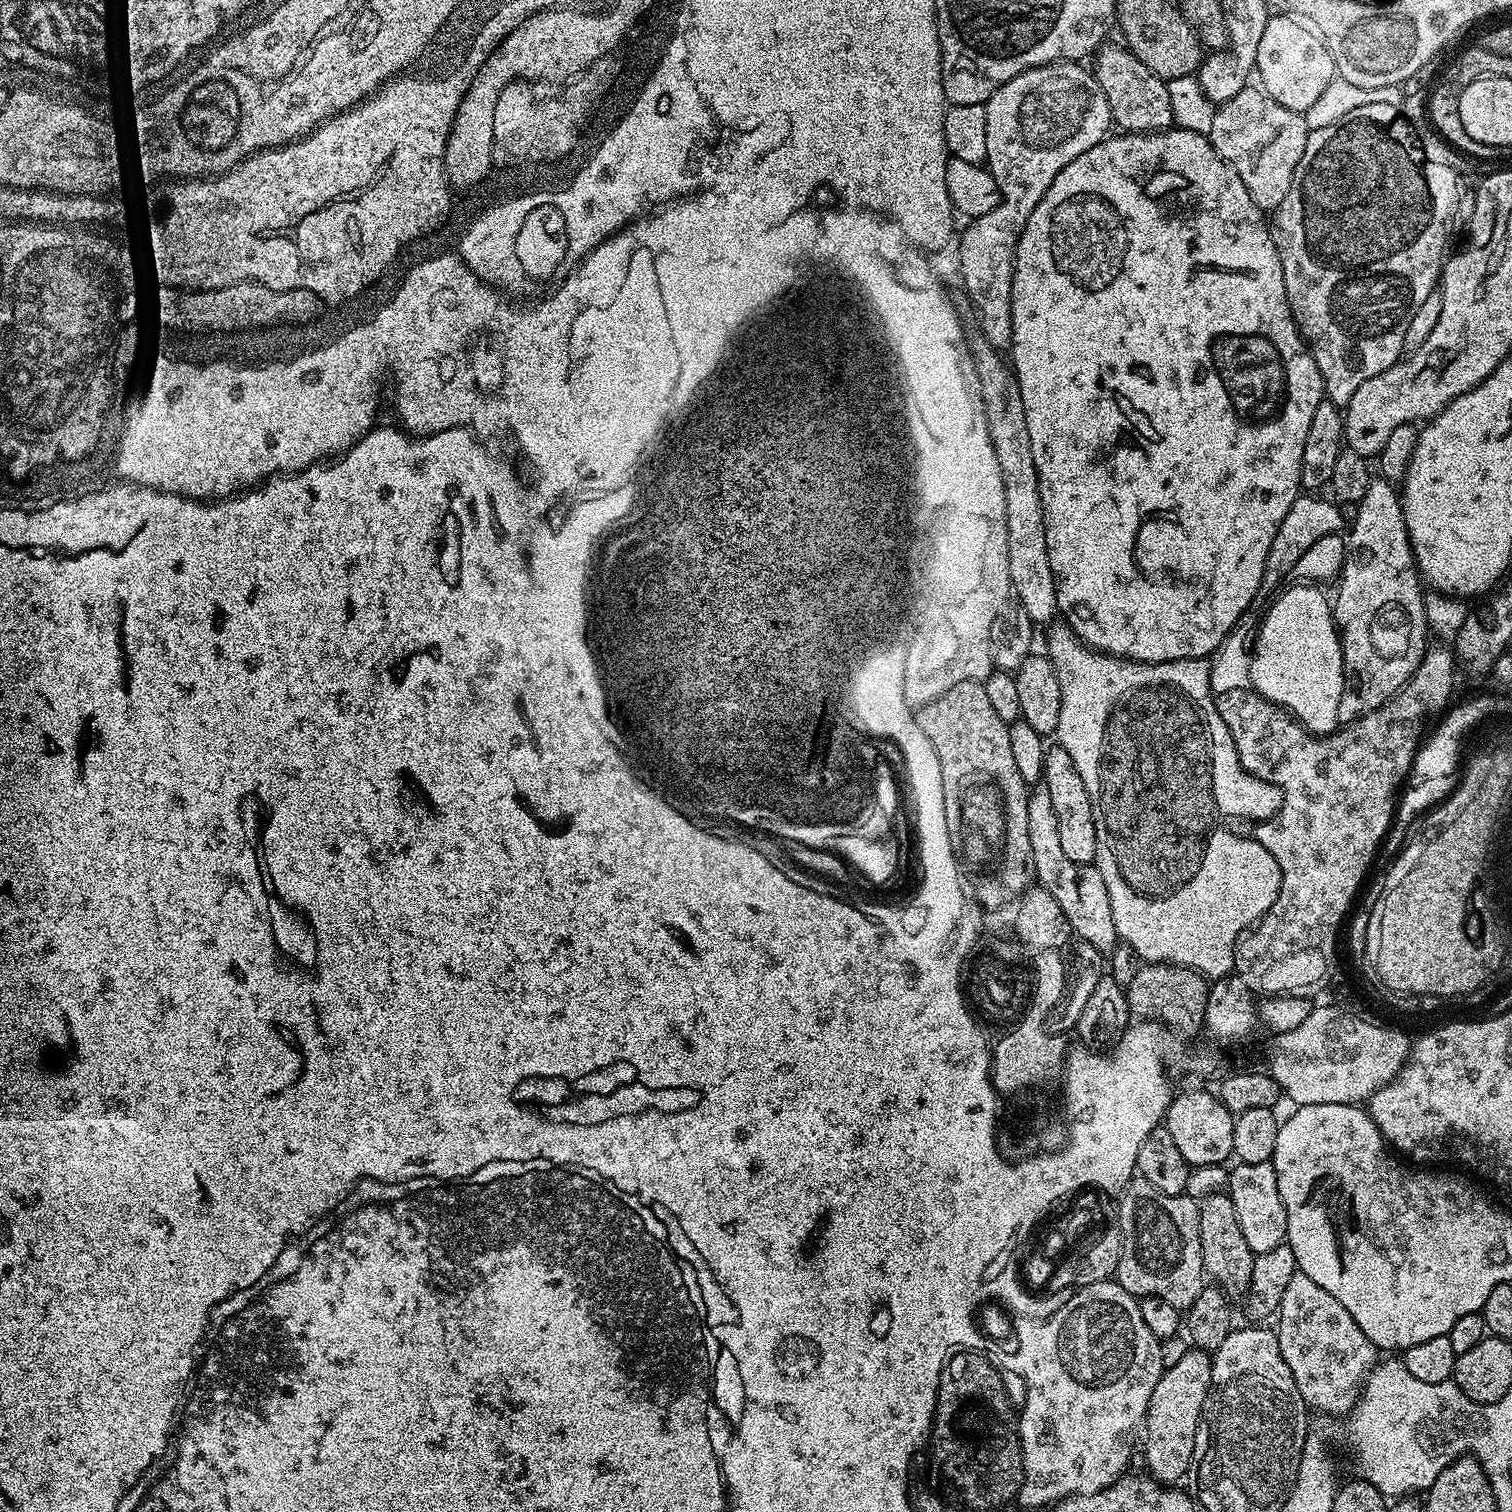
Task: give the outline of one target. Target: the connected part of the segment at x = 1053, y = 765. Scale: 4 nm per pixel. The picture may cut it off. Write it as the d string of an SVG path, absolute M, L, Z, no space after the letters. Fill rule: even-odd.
M1053 746L1045 751L1042 782L1046 790L1050 790L1050 802L1058 818L1058 834L1066 858L1075 864L1093 863L1102 848L1101 833L1096 831L1096 810L1090 806L1086 782L1082 782L1082 774L1078 774L1078 766L1065 748Z

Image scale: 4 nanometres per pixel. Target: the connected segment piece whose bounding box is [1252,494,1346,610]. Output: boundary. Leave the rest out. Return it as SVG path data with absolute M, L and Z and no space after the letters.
M1301 494L1297 496L1294 506L1290 506L1286 518L1282 518L1282 526L1276 528L1274 542L1270 542L1270 554L1264 563L1264 577L1260 583L1258 594L1252 600L1253 609L1258 610L1260 607L1260 609L1265 607L1266 601L1264 602L1264 599L1268 595L1271 597L1281 587L1280 579L1291 573L1295 563L1302 557L1302 554L1306 553L1310 546L1313 546L1314 542L1326 535L1340 534L1345 531L1346 521L1340 513L1340 504L1333 502L1331 499L1329 499L1330 501L1319 500L1316 496L1319 495Z

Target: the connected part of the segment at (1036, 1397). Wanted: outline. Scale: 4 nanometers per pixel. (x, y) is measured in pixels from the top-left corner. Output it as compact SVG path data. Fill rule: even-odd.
M1115 1279L1087 1284L1085 1288L1076 1288L1065 1299L1060 1311L1051 1313L1047 1318L1040 1318L1044 1320L1024 1319L1028 1318L1020 1318L1015 1321L1016 1353L1008 1360L1009 1370L1024 1379L1024 1409L1020 1412L1020 1432L1018 1431L1020 1453L1024 1463L1024 1485L1020 1487L1018 1502L1026 1508L1044 1508L1047 1504L1055 1506L1068 1496L1081 1496L1097 1492L1125 1475L1127 1468L1124 1467L1128 1464L1128 1431L1135 1424L1137 1427L1143 1421L1150 1402L1150 1394L1154 1394L1154 1386L1158 1386L1165 1369L1162 1366L1161 1340L1154 1334L1150 1334L1150 1330L1142 1318L1142 1310L1137 1297L1122 1290L1122 1286L1116 1283Z

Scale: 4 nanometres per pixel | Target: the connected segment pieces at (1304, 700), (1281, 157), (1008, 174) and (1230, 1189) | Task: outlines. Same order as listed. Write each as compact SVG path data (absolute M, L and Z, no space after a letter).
M1294 585L1275 597L1276 602L1267 607L1267 614L1261 619L1254 646L1255 658L1248 666L1255 676L1252 687L1292 705L1312 728L1332 728L1332 720L1336 720L1336 696L1340 696L1340 679L1346 674L1342 640L1331 601L1318 589L1321 587Z
M1246 86L1242 90L1238 90L1238 94L1234 94L1234 98L1230 98L1224 104L1219 105L1214 114L1214 122L1210 122L1210 130L1207 138L1212 143L1212 149L1232 165L1232 169L1238 174L1238 178L1242 178L1242 182L1246 186L1246 190L1250 190L1250 198L1254 198L1254 202L1262 210L1274 210L1282 202L1282 198L1286 198L1286 194L1290 194L1290 182L1294 182L1294 170L1298 166L1298 162L1302 158L1302 150L1306 150L1306 142L1308 141L1309 127L1304 121L1303 115L1294 110L1290 110L1286 106L1282 106L1274 98L1270 98L1268 93L1259 87Z
M1057 62L1055 64L1043 64L1037 68L1027 68L1022 74L1018 74L1014 78L1010 78L1010 82L1002 85L998 91L988 99L988 103L984 105L986 110L986 154L984 159L989 172L999 173L1001 168L1004 173L999 173L999 190L1000 201L989 213L982 214L980 217L971 221L969 228L965 227L962 231L961 238L964 239L963 262L964 276L967 277L968 286L972 291L972 295L976 297L977 303L984 308L985 317L978 323L979 330L984 331L984 336L989 345L997 350L1004 350L1011 345L1012 342L1012 274L1014 272L1014 262L1016 261L1016 247L1020 241L1020 236L1024 233L1026 222L1034 214L1034 206L1038 206L1038 202L1046 194L1046 190L1050 186L1050 182L1060 173L1063 168L1070 162L1074 162L1074 158L1078 158L1078 154L1086 154L1086 150L1090 150L1101 140L1109 135L1110 129L1113 127L1112 115L1110 114L1110 106L1106 102L1106 94L1102 94L1102 86L1098 86L1096 77L1080 62Z
M1270 1162L1233 1163L1228 1173L1226 1191L1238 1210L1238 1226L1242 1226L1242 1235L1246 1237L1246 1246L1253 1254L1274 1250L1274 1246L1285 1243L1286 1206L1282 1194L1278 1194L1278 1178Z

